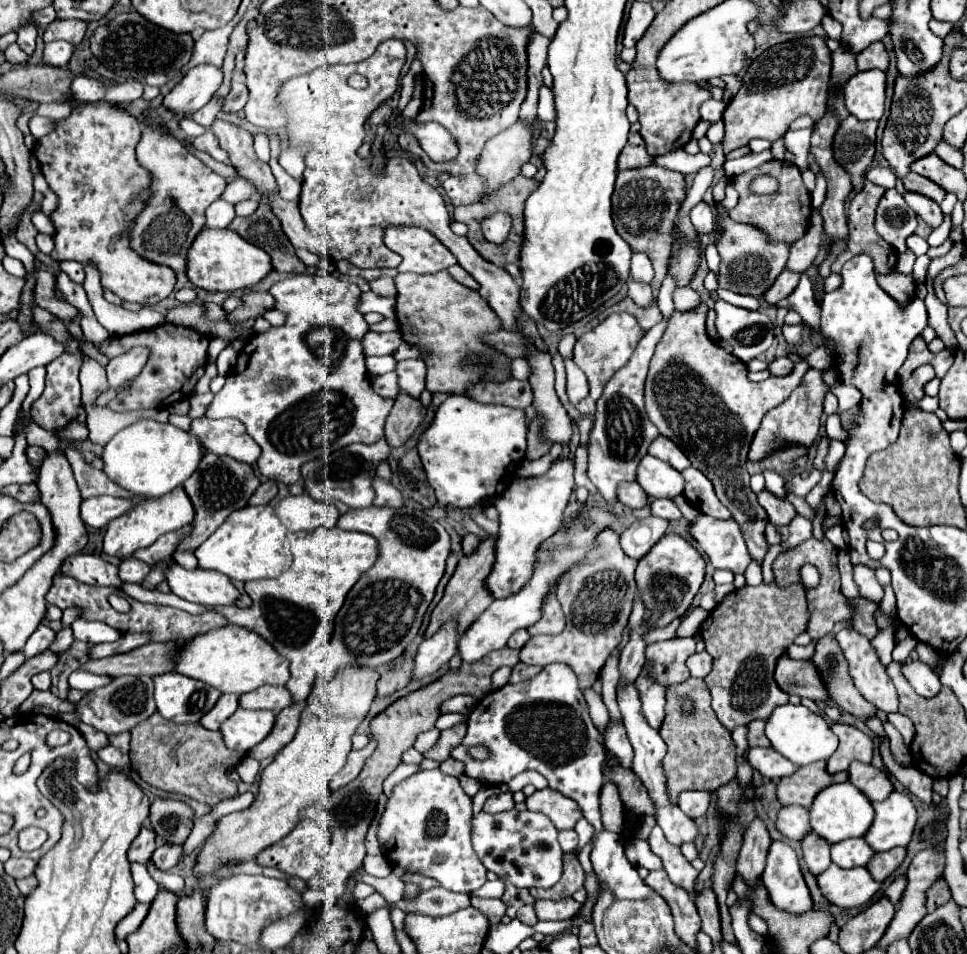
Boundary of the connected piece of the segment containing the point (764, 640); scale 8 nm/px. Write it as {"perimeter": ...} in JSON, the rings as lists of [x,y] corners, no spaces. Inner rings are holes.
{"perimeter":[[[761,583],[729,593],[703,621],[701,637],[713,657],[713,669],[705,683],[713,697],[713,709],[725,727],[735,729],[753,719],[769,719],[775,707],[789,703],[789,695],[773,679],[773,669],[793,639],[805,631],[807,615],[803,587],[781,589],[775,583]]]}

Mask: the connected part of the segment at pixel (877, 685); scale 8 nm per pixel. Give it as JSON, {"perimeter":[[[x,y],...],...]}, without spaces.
{"perimeter":[[[853,627],[841,629],[835,637],[837,637],[837,641],[839,641],[839,645],[841,645],[843,653],[845,653],[845,659],[849,661],[849,673],[851,673],[853,683],[857,685],[859,693],[865,695],[869,703],[873,703],[877,709],[881,709],[885,713],[898,712],[899,699],[895,685],[889,679],[889,675],[885,673],[885,665],[879,661],[879,655],[877,655],[875,647],[871,645],[871,639],[857,633]]]}

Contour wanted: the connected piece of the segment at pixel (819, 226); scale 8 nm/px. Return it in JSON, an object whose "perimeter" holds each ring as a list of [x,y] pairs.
{"perimeter":[[[815,209],[813,217],[811,217],[809,231],[805,233],[805,237],[801,237],[799,241],[795,241],[791,245],[791,255],[789,255],[789,261],[787,261],[789,271],[801,273],[801,271],[809,269],[813,265],[815,257],[819,255],[821,231],[823,231],[823,217],[821,217],[821,211]]]}

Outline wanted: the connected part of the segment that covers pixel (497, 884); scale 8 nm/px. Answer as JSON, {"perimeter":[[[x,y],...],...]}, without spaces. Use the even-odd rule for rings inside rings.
{"perimeter":[[[497,879],[497,881],[487,881],[481,889],[479,889],[479,893],[469,893],[471,897],[503,897],[503,893],[505,893],[505,885],[503,885],[503,881],[501,879]]]}

